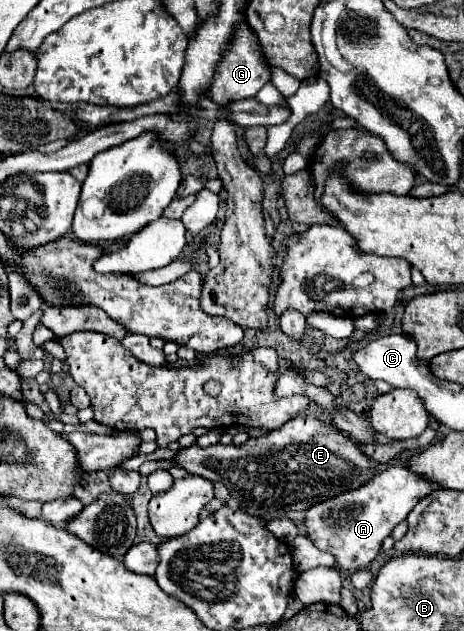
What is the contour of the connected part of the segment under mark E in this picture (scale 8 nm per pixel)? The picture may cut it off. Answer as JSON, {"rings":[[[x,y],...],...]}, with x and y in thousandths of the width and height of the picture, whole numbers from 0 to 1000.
{"rings":[[[642,658],[565,693],[539,693],[526,705],[414,705],[388,712],[371,731],[414,753],[487,769],[526,813],[565,823],[603,819],[603,810],[659,810],[681,794],[767,775],[810,753],[802,731],[776,718],[759,696],[716,674],[690,670],[677,658]]]}

